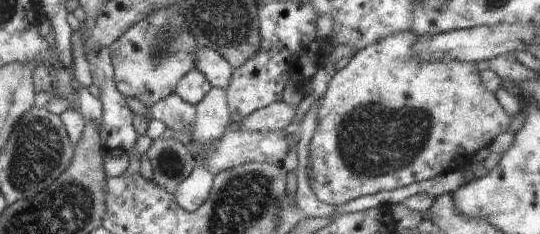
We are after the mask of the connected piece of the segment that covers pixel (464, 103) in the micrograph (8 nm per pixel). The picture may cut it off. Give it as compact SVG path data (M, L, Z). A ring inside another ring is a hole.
M403 31L403 33L393 33L373 45L368 45L356 53L346 67L340 71L336 71L334 76L329 81L329 85L325 95L320 99L320 107L318 109L318 122L314 135L310 142L310 161L308 164L307 175L313 193L317 196L319 201L328 203L334 206L340 206L347 203L361 195L373 195L379 191L392 191L405 187L415 181L423 181L433 179L437 175L449 173L455 170L457 163L463 161L463 167L467 163L475 162L475 155L483 147L488 147L489 144L501 133L509 130L509 126L514 116L509 115L501 104L498 102L496 95L485 89L481 83L481 73L475 67L474 63L467 61L453 61L453 59L439 59L439 61L423 61L419 57L417 51L417 41L419 36L412 31Z

